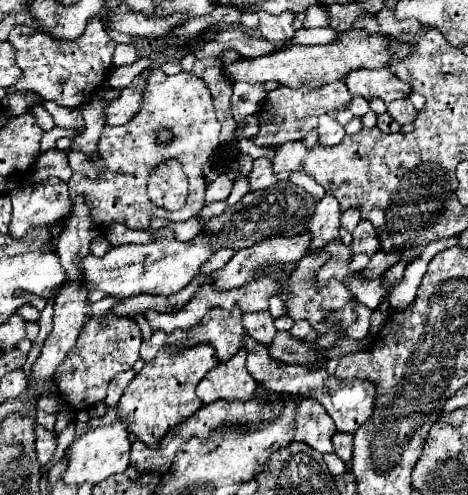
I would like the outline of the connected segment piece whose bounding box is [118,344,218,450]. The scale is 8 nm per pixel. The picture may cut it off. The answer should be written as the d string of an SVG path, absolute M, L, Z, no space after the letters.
M198 344L196 348L186 348L184 352L164 352L160 350L154 360L150 360L126 386L122 398L118 400L118 420L122 420L138 440L142 440L150 450L160 448L160 440L188 416L202 408L200 398L194 394L198 382L218 366L214 348L208 344Z

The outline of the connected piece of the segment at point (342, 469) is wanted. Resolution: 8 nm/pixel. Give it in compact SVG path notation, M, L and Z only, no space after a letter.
M326 454L326 456L324 456L324 460L326 460L326 464L328 464L328 468L330 468L330 474L332 474L332 476L344 476L344 474L348 472L346 464L344 464L336 454Z

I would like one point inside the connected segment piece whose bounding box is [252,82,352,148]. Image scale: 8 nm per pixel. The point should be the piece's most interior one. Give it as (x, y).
(288, 114)

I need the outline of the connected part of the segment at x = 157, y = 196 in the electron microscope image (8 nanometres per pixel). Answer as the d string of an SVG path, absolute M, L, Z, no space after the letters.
M178 158L158 164L148 176L148 198L164 210L180 210L188 196L188 178Z

